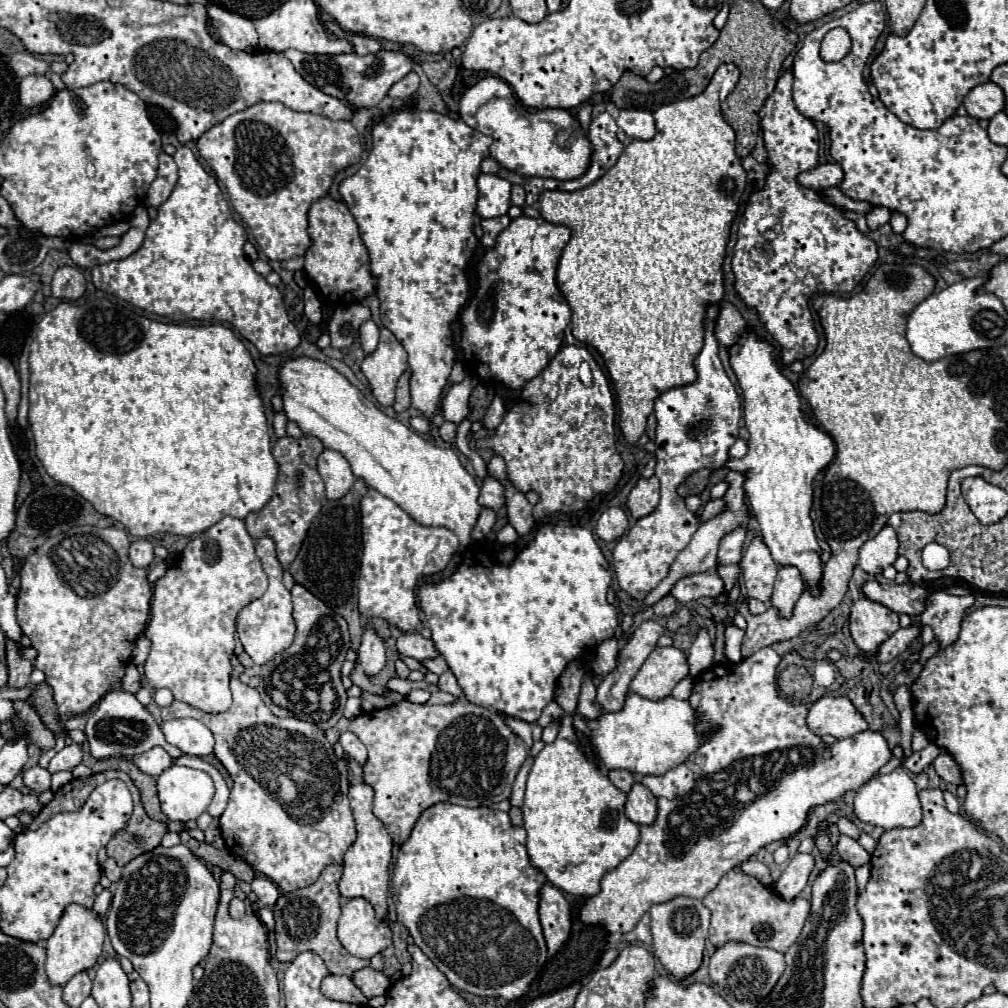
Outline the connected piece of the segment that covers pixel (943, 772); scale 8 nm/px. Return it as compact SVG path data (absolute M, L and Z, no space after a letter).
M941 755L933 761L933 767L935 771L939 773L941 779L953 783L953 785L961 785L961 771L959 771L959 765L955 763L953 757L947 757L947 755Z

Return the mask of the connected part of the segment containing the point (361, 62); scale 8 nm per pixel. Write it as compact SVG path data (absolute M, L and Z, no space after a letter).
M287 49L283 55L295 65L295 69L307 83L311 83L313 87L331 97L347 101L351 107L357 109L377 107L391 89L391 85L403 79L413 69L413 61L405 57L401 51L381 51L375 55L357 55L357 53L307 55L297 49Z

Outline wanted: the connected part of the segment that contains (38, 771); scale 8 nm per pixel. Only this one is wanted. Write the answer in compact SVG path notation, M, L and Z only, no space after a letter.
M39 765L31 767L31 769L25 769L23 781L35 793L43 793L43 791L51 789L51 773L47 769L41 769Z

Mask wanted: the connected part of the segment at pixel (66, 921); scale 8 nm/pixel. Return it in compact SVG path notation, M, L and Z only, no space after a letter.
M77 903L67 905L53 935L45 943L45 947L47 947L45 967L47 967L47 977L49 977L51 985L65 985L75 973L79 973L83 969L91 969L101 955L103 939L105 939L103 919L93 909L77 905Z

